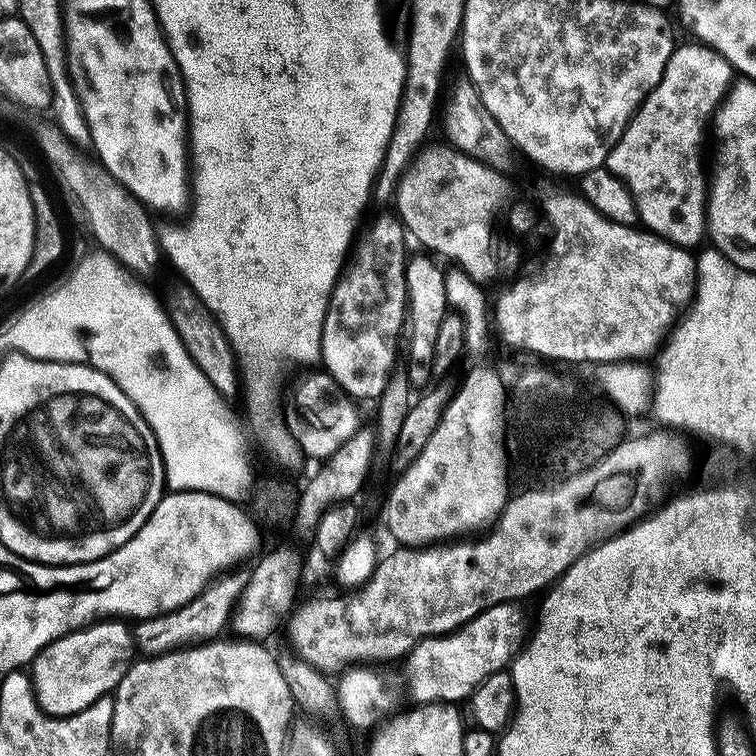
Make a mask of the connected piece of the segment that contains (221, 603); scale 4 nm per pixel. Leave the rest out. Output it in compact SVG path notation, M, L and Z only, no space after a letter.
M236 574L225 575L223 578L217 579L215 582L209 584L199 596L193 598L186 606L175 608L172 612L163 612L161 616L154 616L151 620L139 621L139 623L131 629L135 651L139 653L141 657L149 658L151 656L164 656L168 652L178 652L181 648L215 641L217 637L219 637L216 635L218 635L223 628L227 629L229 627L236 601L239 600L242 591L242 580L232 575Z

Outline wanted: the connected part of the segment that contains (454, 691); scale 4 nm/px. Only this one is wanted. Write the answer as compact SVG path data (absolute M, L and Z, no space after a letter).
M516 602L490 606L454 632L419 640L406 656L408 692L416 699L413 701L467 701L490 674L505 671L526 643L524 612L520 607Z

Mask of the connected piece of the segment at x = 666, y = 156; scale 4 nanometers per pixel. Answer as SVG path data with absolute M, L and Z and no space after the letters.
M699 42L691 43L692 44L684 44L681 48L680 45L673 47L672 53L670 54L670 62L666 62L666 70L662 74L658 86L654 86L654 90L651 94L640 103L636 113L624 128L624 133L620 136L620 140L608 152L606 161L607 168L627 186L632 195L636 203L636 215L639 223L643 225L647 231L658 236L663 236L664 239L668 240L670 243L681 246L693 246L692 244L698 243L700 239L705 239L706 236L706 168L700 165L700 143L704 140L704 127L706 127L707 124L709 127L710 121L713 119L720 101L724 98L734 78L734 69L732 65L729 64L726 57L722 54L718 54L712 48L709 48L707 44L701 44Z

